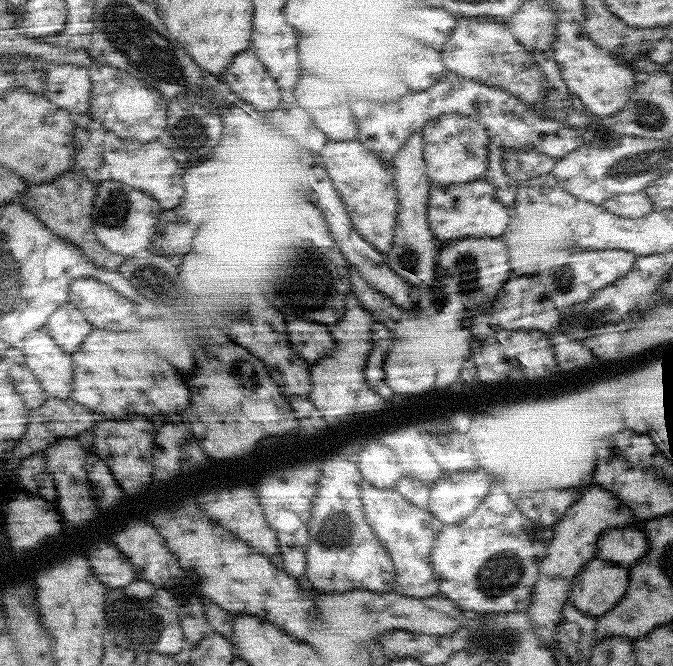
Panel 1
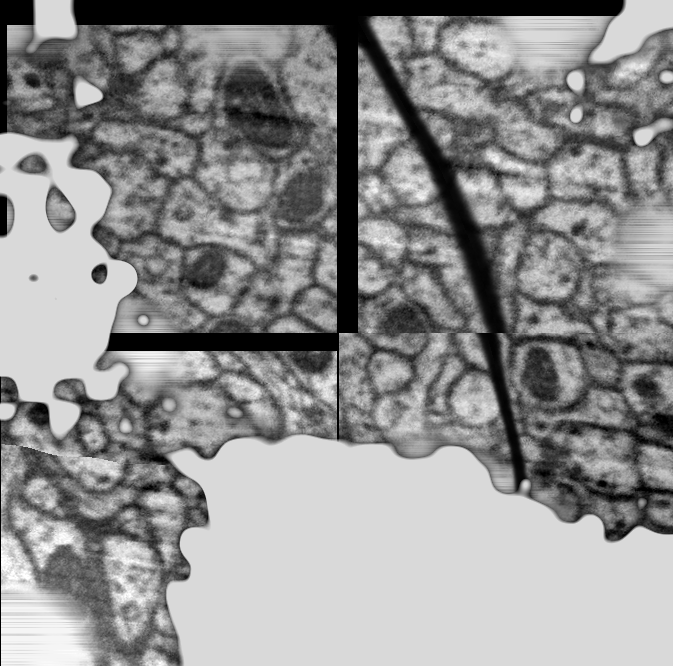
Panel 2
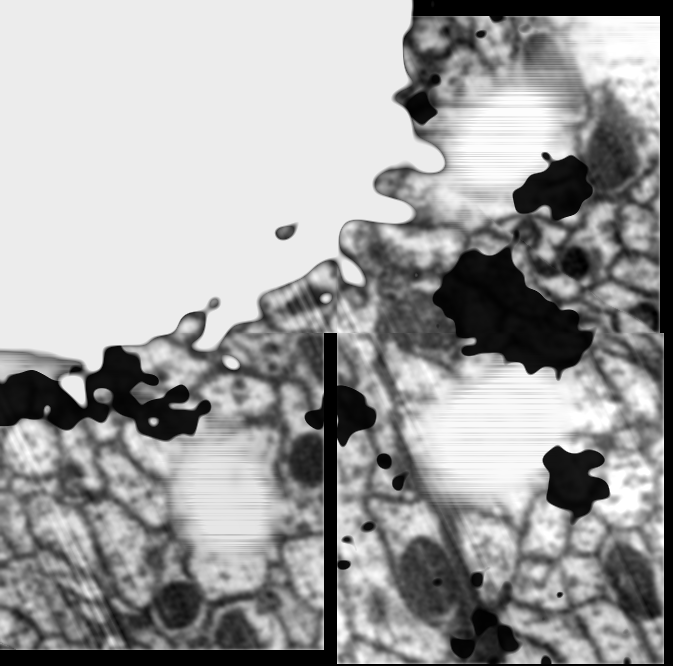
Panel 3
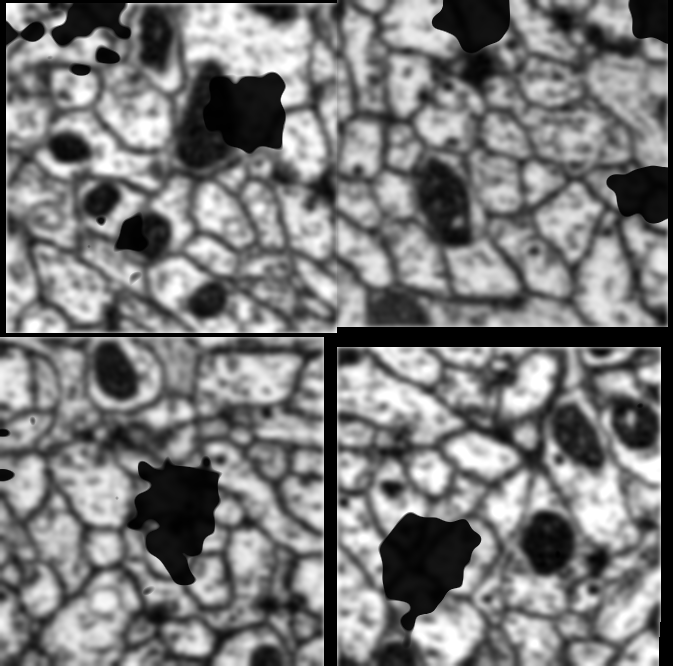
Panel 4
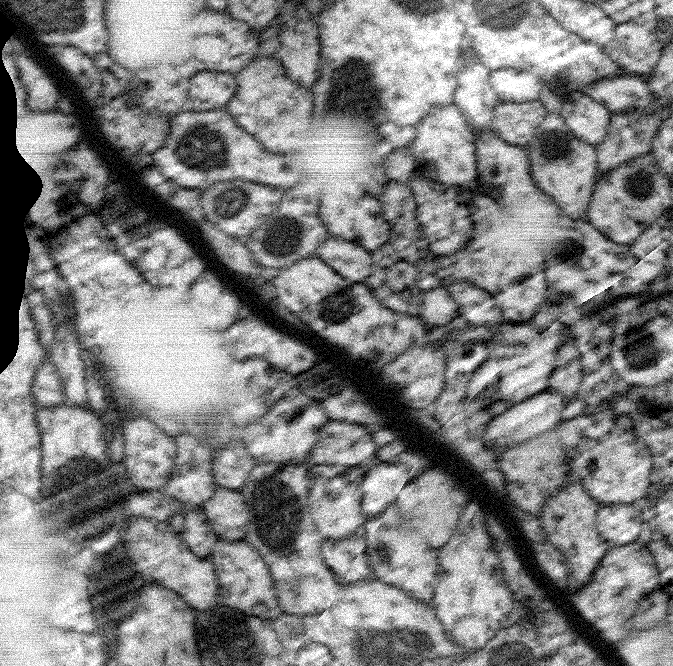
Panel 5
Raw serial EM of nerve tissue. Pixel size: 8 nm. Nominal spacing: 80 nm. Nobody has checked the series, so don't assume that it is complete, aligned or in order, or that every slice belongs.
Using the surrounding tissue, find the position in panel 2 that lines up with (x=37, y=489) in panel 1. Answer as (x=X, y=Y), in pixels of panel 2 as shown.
(x=135, y=531)

